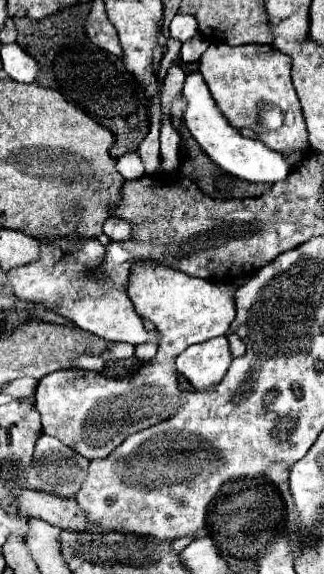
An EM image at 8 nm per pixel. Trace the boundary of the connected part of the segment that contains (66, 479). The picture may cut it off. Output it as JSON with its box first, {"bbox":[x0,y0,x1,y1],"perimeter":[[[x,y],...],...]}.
{"bbox":[27,434,89,498],"perimeter":[[[43,434],[35,444],[35,456],[31,462],[31,470],[27,470],[27,488],[33,490],[57,490],[59,498],[73,498],[83,478],[87,478],[89,460],[79,456],[75,450],[65,446],[61,440]]]}

